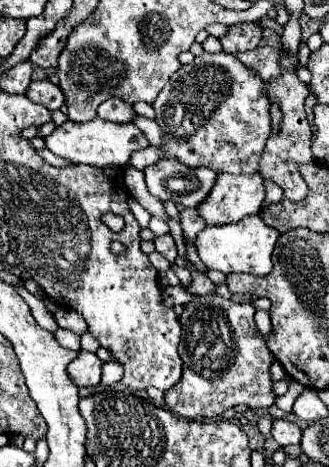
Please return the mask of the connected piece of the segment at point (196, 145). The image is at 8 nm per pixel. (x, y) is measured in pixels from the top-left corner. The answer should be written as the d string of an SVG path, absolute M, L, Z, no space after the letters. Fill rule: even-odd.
M202 53L190 65L182 65L160 91L158 99L154 101L156 123L160 123L164 131L166 145L162 151L166 157L176 157L188 167L206 165L218 173L232 173L232 175L248 175L258 173L258 161L264 149L264 143L272 131L270 123L270 99L266 93L266 81L262 81L256 73L250 73L246 65L238 61L238 57L230 53Z

